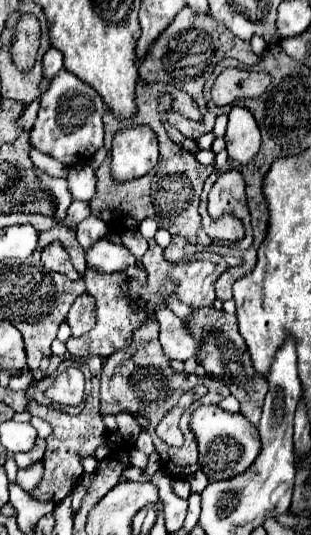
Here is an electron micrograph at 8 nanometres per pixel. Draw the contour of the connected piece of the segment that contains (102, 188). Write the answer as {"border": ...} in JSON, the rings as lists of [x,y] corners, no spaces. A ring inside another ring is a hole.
{"border":[[[138,82],[136,86],[136,104],[138,104],[138,114],[132,120],[118,120],[112,116],[112,112],[106,112],[103,116],[104,124],[104,148],[108,150],[106,162],[102,162],[102,166],[96,170],[96,194],[90,200],[92,206],[92,214],[102,218],[110,228],[116,226],[120,228],[136,228],[144,218],[154,218],[158,222],[160,228],[168,230],[170,234],[178,234],[184,236],[190,244],[202,244],[208,246],[214,240],[202,230],[202,220],[198,214],[198,202],[200,202],[200,192],[202,186],[206,182],[206,178],[214,172],[214,164],[210,166],[202,166],[188,150],[184,150],[180,144],[172,142],[166,134],[166,128],[160,122],[160,114],[158,114],[158,96],[160,94],[168,94],[173,99],[172,111],[179,107],[179,112],[185,113],[186,117],[191,117],[194,121],[199,121],[202,117],[196,101],[184,91],[164,84],[161,82]],[[137,124],[146,124],[150,126],[156,136],[158,136],[158,144],[160,144],[160,160],[154,166],[154,170],[150,170],[150,174],[142,176],[140,180],[132,180],[126,184],[118,184],[112,180],[110,176],[111,148],[112,140],[115,133],[124,126],[135,126]]]}

